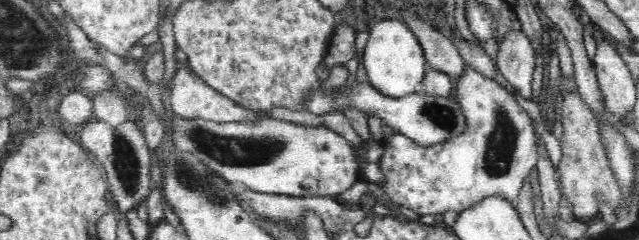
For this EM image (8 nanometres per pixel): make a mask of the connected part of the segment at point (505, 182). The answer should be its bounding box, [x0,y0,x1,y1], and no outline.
[373,66,542,215]

